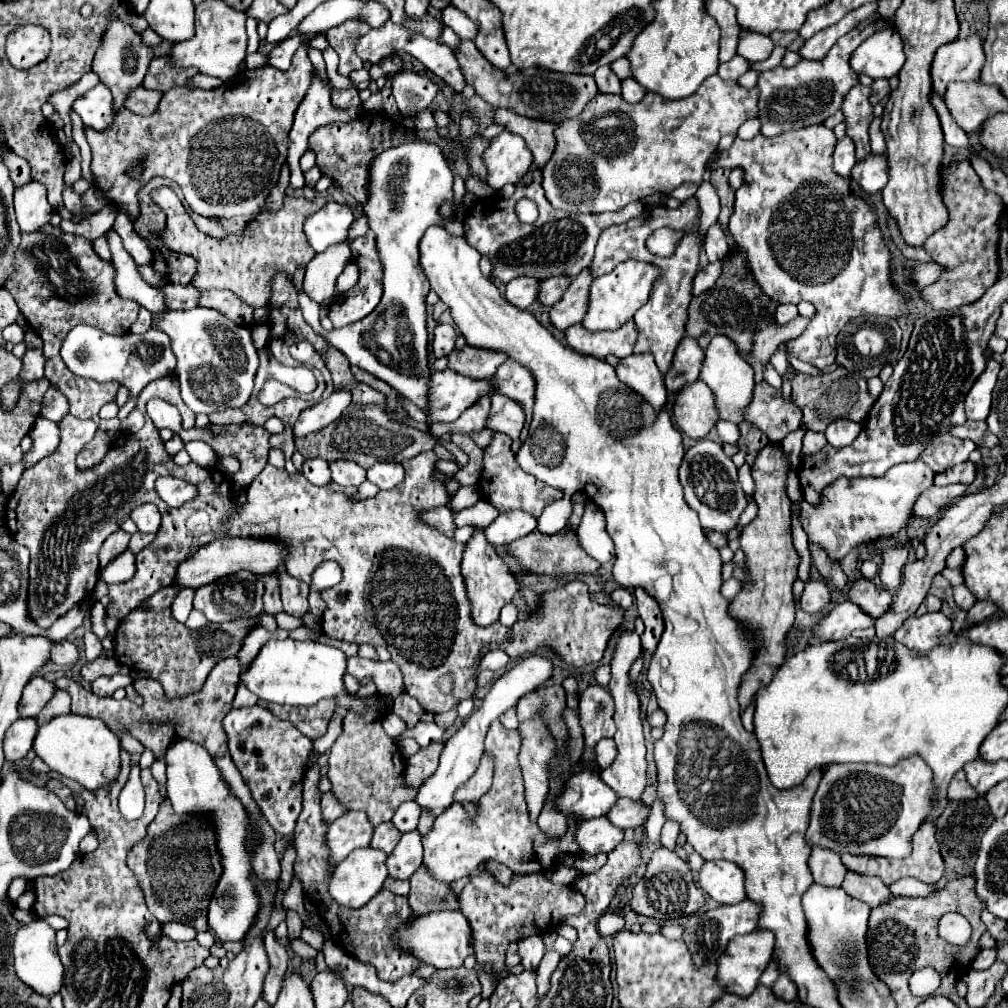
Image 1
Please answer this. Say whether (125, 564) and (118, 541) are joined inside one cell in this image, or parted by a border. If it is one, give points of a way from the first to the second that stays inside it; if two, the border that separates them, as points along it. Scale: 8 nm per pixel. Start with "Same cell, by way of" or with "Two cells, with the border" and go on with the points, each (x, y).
Two cells, with the border (100, 569), (106, 568), (106, 566), (114, 558), (117, 558), (120, 554), (122, 554), (122, 552), (125, 552), (129, 549)

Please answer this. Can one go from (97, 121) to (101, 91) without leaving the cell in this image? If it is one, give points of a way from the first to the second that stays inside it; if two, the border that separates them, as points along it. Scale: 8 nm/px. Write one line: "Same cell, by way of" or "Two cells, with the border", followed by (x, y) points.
Same cell, by way of (96, 106)

